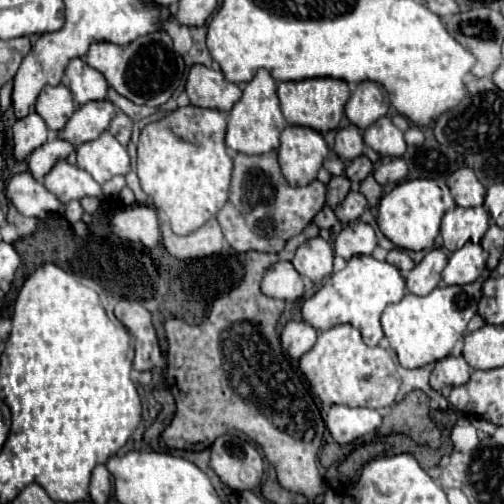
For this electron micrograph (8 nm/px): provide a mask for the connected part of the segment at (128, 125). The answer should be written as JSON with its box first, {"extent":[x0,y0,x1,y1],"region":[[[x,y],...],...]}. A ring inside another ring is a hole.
{"extent":[109,113,133,145],"region":[[[117,113],[111,123],[109,123],[109,133],[117,137],[117,141],[121,141],[121,145],[127,145],[131,139],[131,129],[133,129],[133,121],[129,115],[125,113]]]}

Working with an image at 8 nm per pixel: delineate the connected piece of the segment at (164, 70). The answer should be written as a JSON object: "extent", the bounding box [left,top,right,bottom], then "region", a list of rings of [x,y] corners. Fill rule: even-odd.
{"extent":[85,31,183,107],"region":[[[155,31],[143,37],[137,37],[135,41],[127,45],[115,45],[109,41],[95,41],[91,43],[85,61],[93,65],[97,71],[105,75],[109,85],[129,101],[137,105],[149,105],[159,107],[163,105],[171,93],[181,85],[183,81],[183,59],[173,49],[173,41],[165,31]]]}

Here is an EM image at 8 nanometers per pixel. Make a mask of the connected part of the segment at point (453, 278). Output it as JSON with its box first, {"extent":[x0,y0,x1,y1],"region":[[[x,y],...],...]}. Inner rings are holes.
{"extent":[441,241,487,285],"region":[[[469,241],[461,249],[451,253],[449,263],[443,269],[441,277],[447,285],[473,283],[485,271],[485,263],[487,263],[487,253],[483,251],[483,247]]]}

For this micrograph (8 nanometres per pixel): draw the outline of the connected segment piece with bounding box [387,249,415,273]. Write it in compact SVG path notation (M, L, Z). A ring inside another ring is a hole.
M393 249L393 251L389 251L387 253L387 263L391 263L391 265L395 265L397 269L401 269L401 271L409 271L409 269L413 269L413 261L403 253L403 251L397 251L397 249Z

